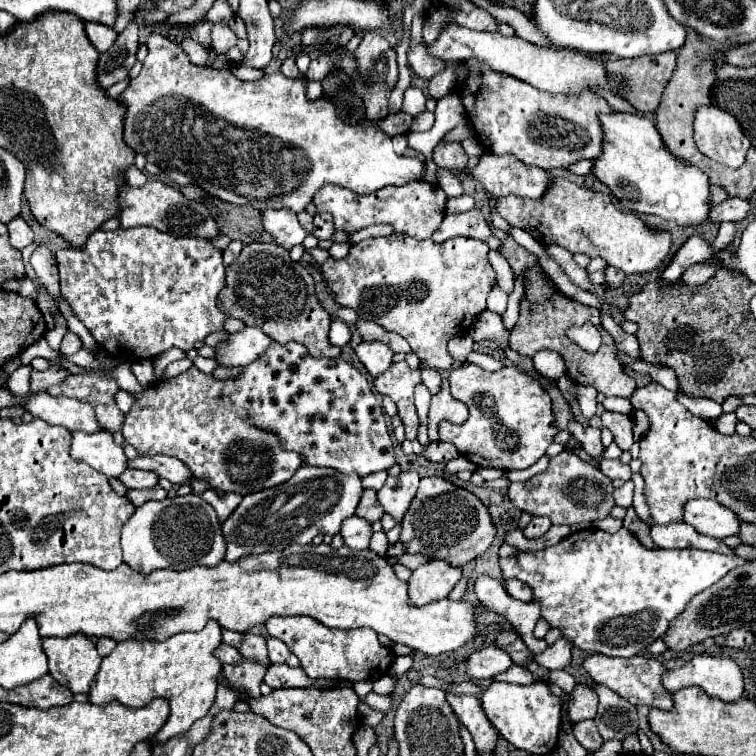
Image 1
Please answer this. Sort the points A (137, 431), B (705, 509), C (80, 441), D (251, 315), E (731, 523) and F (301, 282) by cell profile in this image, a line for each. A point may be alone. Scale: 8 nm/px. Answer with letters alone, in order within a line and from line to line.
A
B E
C
D F

